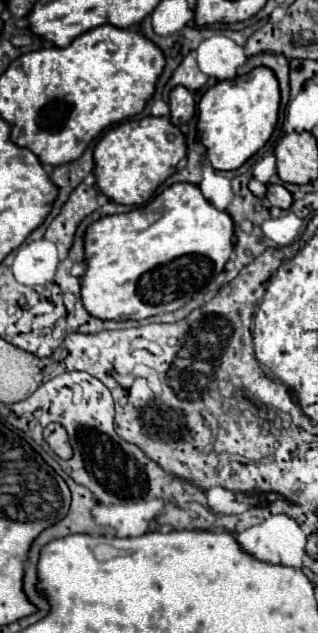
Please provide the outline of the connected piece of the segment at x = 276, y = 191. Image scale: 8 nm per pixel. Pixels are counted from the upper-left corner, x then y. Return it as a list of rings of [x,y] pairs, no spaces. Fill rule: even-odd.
[[[268,184],[266,200],[268,200],[272,206],[284,208],[284,210],[292,206],[292,194],[290,194],[284,186],[280,186],[280,184]]]

